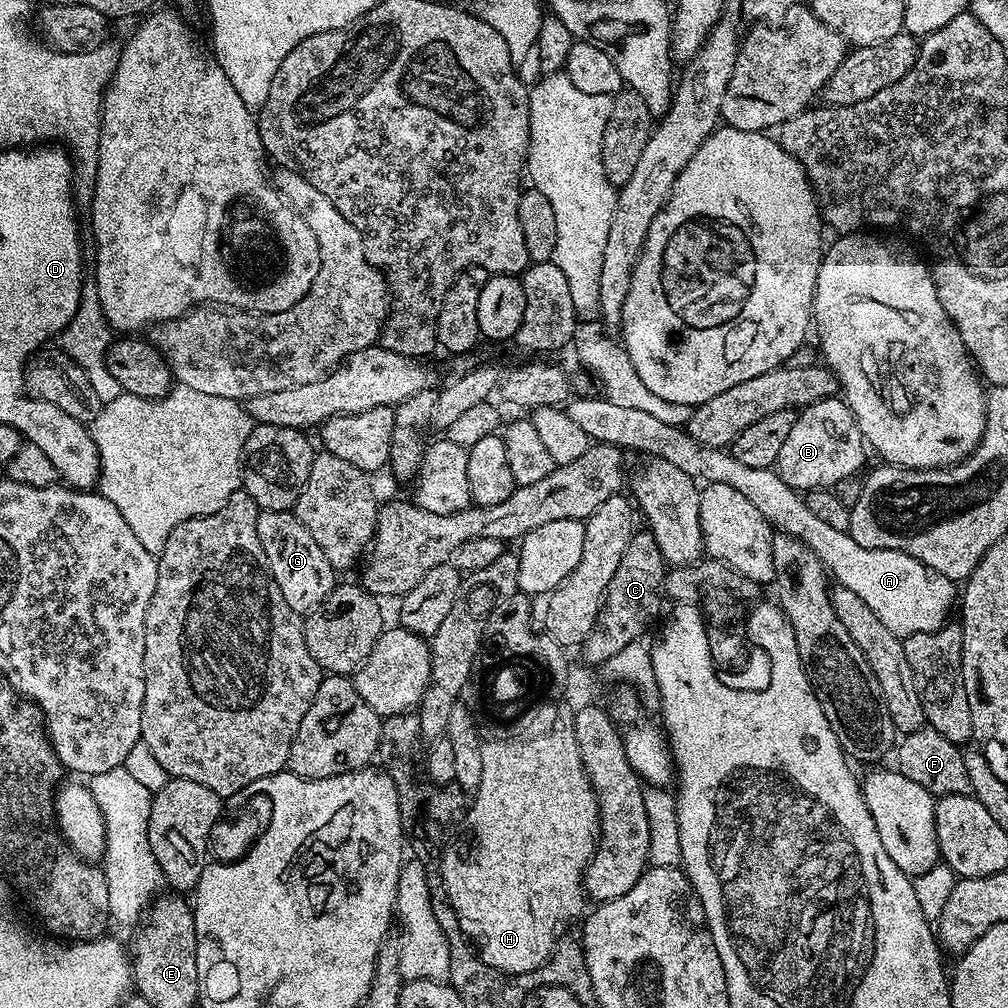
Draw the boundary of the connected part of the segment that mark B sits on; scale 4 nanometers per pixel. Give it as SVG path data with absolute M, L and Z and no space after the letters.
M813 399L807 408L799 409L794 427L791 428L782 454L778 454L774 468L780 473L786 486L795 488L801 494L807 494L813 488L835 489L842 478L857 475L864 464L866 441L854 414L843 399Z

